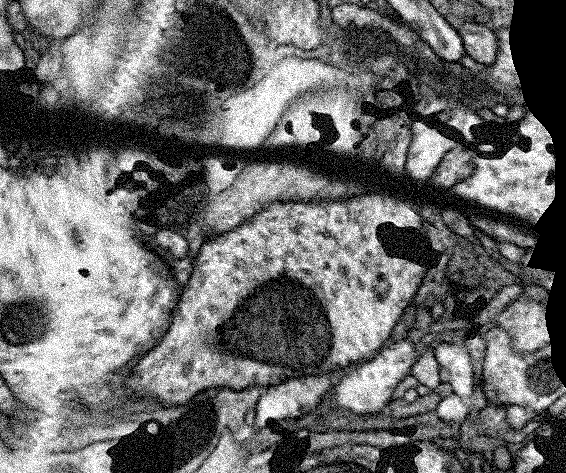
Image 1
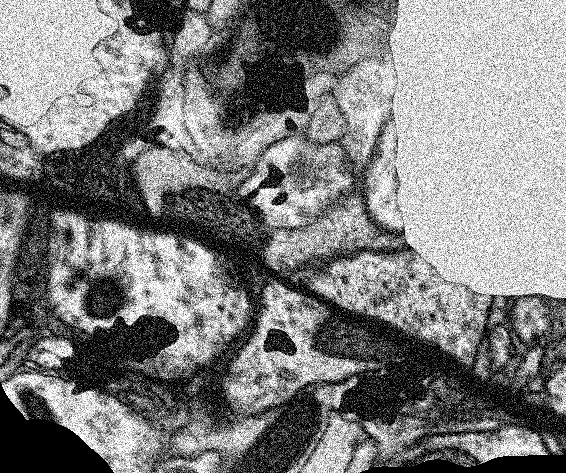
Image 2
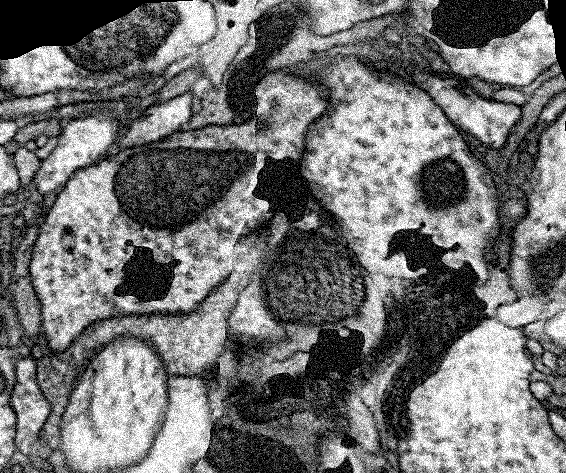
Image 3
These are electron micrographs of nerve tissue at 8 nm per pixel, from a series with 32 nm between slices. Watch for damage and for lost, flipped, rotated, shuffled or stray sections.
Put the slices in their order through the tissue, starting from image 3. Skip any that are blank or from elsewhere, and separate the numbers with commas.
3, 1, 2

